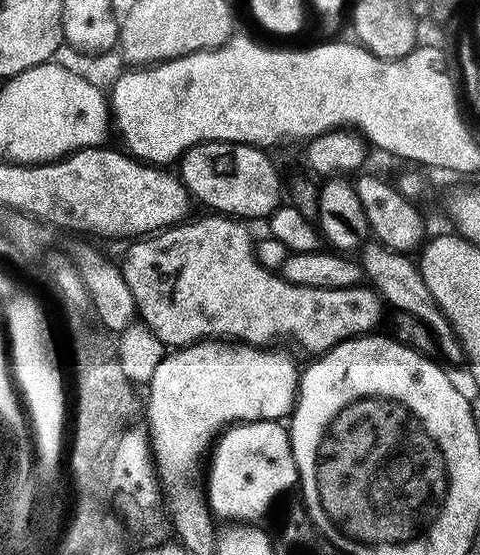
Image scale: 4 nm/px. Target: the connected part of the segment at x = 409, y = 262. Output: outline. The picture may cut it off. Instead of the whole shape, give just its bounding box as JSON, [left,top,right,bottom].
[360,240,464,362]

